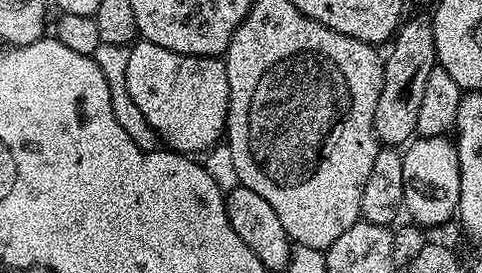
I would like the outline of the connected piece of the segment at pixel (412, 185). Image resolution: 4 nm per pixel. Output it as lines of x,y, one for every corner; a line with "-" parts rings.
420,136
407,145
403,157
404,208
412,215
409,217
421,226
453,219
460,206
460,163
455,143
448,136

